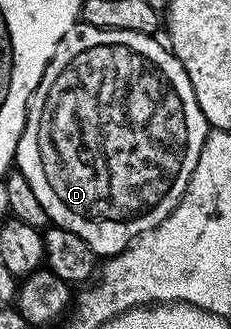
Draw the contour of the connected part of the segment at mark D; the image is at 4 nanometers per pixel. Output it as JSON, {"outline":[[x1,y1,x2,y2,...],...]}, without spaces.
{"outline":[[78,21,71,28,71,32,67,32,67,36,59,40,55,56,51,56,25,115,25,127,17,145,16,169,26,177,27,184,35,192,35,197,42,204,50,223,75,232,75,236,82,238,97,256,112,256,123,252,140,234,155,229,175,209,177,201,185,195,187,184,195,172,195,164,203,152,205,138,211,129,195,100,195,92,183,64,164,41,161,43,156,42,157,40,152,34,95,28,91,24]]}

